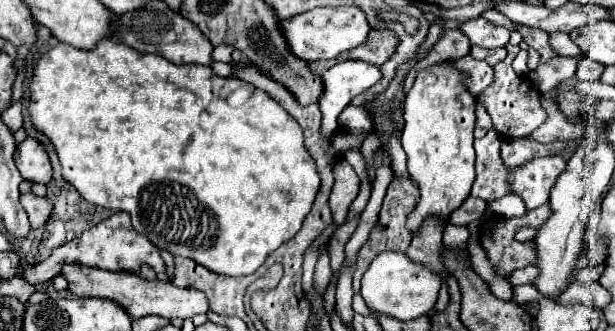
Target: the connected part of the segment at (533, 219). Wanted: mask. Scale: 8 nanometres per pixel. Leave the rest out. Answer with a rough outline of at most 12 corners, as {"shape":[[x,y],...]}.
{"shape":[[549,203],[522,217],[500,217],[484,227],[488,259],[508,279],[536,263],[536,243],[516,241],[516,231],[540,229]]}

